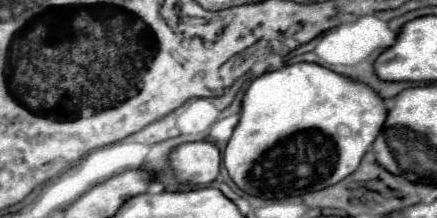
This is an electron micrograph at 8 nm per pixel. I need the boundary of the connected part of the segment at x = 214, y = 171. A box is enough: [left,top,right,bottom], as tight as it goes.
[170,141,222,185]

